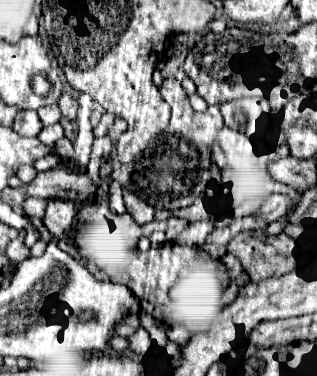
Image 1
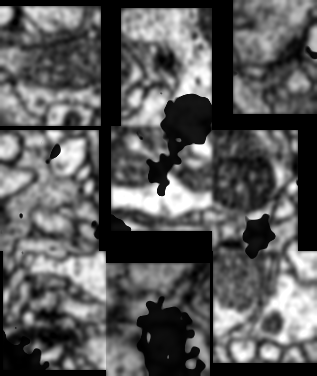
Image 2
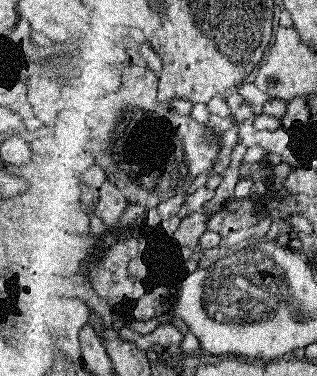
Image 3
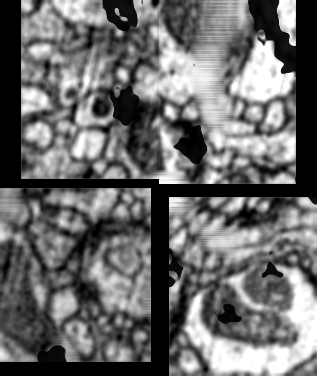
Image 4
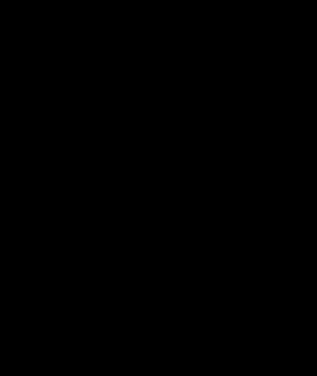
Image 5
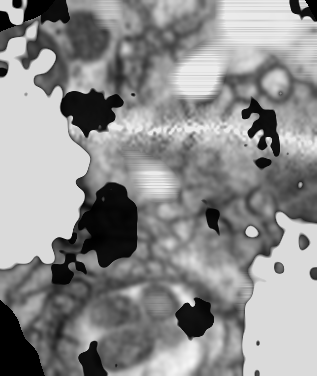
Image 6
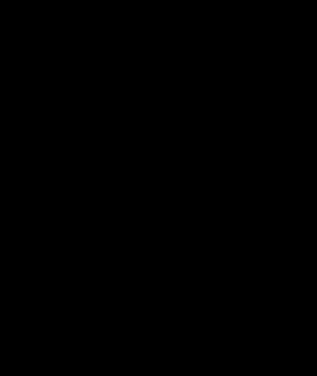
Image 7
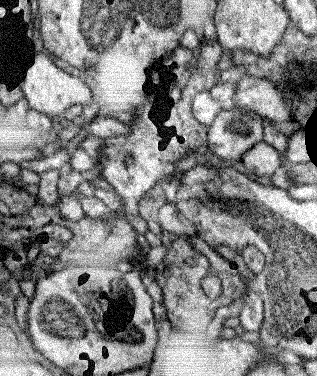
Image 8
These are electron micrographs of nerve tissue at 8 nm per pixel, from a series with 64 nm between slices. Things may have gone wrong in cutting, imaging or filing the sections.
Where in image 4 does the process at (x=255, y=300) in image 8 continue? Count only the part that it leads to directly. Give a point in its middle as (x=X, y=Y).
(x=83, y=339)

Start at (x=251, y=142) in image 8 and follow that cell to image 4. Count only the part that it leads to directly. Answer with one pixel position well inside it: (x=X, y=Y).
(x=99, y=109)

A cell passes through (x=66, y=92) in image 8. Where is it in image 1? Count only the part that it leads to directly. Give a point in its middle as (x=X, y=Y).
(x=10, y=67)

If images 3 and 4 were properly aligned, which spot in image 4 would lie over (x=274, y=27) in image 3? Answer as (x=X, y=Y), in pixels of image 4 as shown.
(x=250, y=32)

